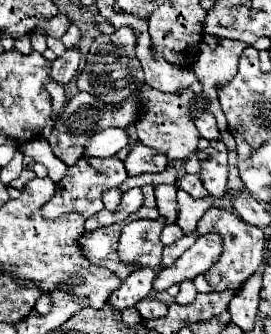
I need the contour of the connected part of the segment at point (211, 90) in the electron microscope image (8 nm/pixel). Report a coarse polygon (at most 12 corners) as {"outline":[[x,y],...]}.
{"outline":[[220,40],[216,52],[202,42],[192,70],[202,94],[190,100],[192,120],[202,112],[228,128],[218,88],[236,76],[246,44]]}

